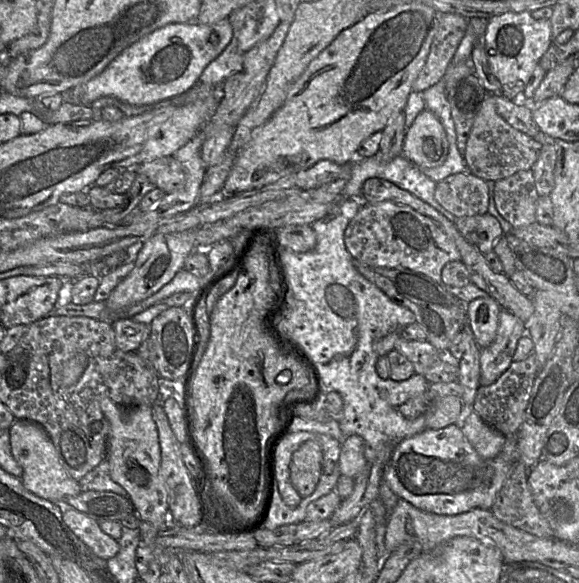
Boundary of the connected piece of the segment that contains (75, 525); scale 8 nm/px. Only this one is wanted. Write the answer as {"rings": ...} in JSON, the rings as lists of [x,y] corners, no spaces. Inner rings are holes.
{"rings":[[[76,509],[66,510],[62,518],[67,527],[87,546],[92,552],[109,560],[119,552],[118,541],[105,534],[98,523]]]}

